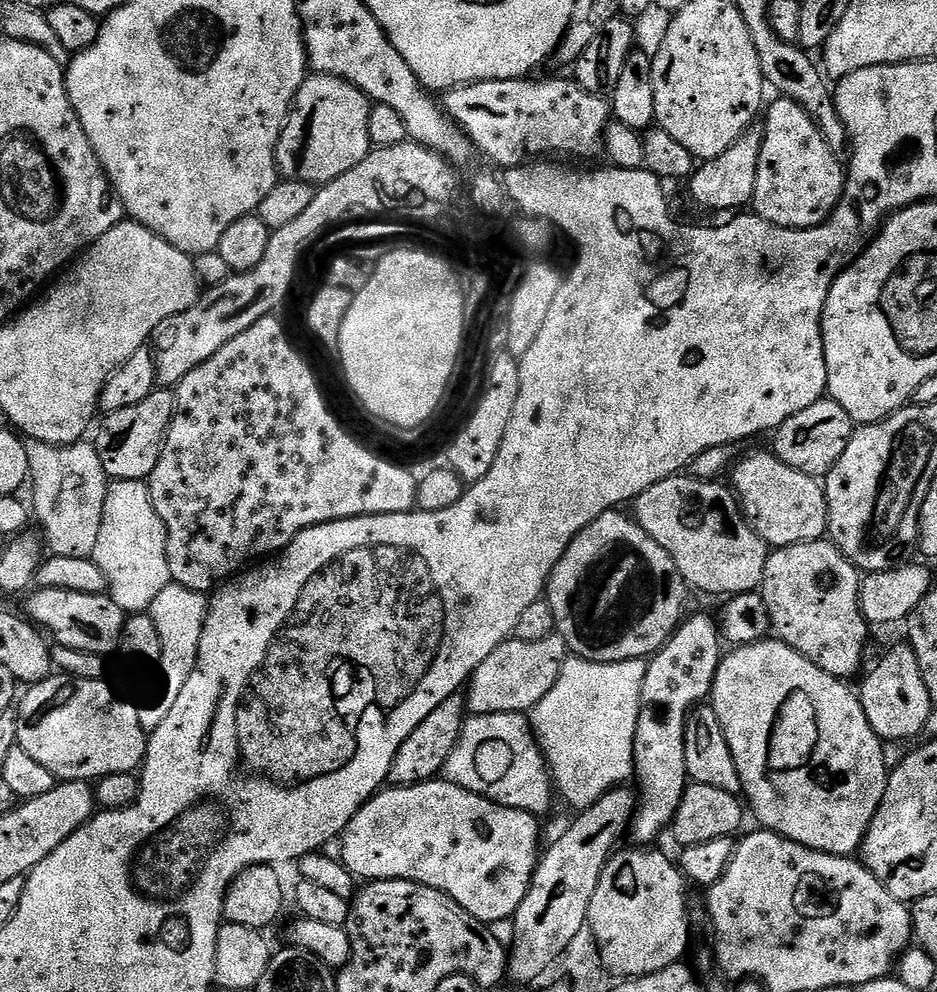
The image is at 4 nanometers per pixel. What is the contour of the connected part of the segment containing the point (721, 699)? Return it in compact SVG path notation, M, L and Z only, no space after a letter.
M769 638L766 640L759 640L758 642L754 642L753 644L741 644L739 646L733 647L731 649L732 652L723 657L721 659L720 665L718 666L718 670L716 671L716 677L714 678L714 682L712 683L712 690L710 693L710 706L714 710L714 714L718 714L718 722L722 726L722 734L726 738L726 742L730 746L730 754L734 756L734 766L738 770L738 778L740 779L740 787L742 789L743 795L748 795L748 800L746 799L747 807L750 809L751 815L752 812L757 816L758 819L761 820L763 827L767 829L769 832L776 832L779 836L785 836L786 838L790 838L794 842L798 842L802 846L806 846L807 848L813 848L814 850L818 850L819 852L825 852L826 854L830 854L831 856L847 856L851 857L853 854L859 853L861 844L864 843L864 835L868 832L868 828L872 825L872 819L874 818L874 814L878 810L878 806L882 802L882 794L886 790L886 782L888 781L888 773L890 771L890 765L886 762L886 758L884 757L884 745L885 741L881 740L878 733L872 729L870 726L870 722L866 718L866 710L862 710L862 706L860 705L860 697L857 695L855 691L852 692L847 688L845 681L841 679L839 676L831 676L830 674L826 674L822 671L818 666L814 666L814 662L810 662L806 657L802 654L798 654L790 645L784 643L783 640L779 638Z

